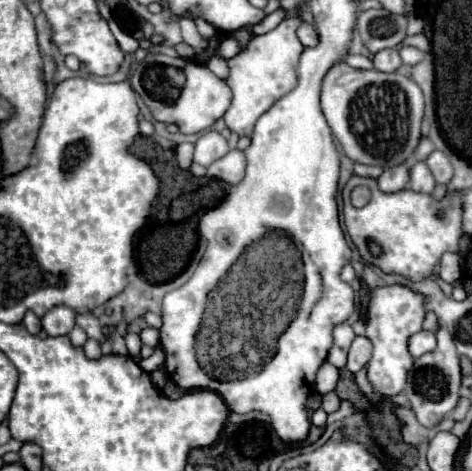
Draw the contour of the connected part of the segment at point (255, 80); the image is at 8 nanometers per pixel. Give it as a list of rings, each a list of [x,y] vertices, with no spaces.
[[[286,17],[278,27],[254,37],[244,51],[228,59],[230,75],[226,83],[232,89],[234,97],[230,109],[224,115],[224,121],[226,127],[240,137],[250,137],[256,119],[264,111],[268,111],[276,103],[276,99],[296,87],[296,63],[300,59],[300,51],[304,51],[304,45],[300,43],[300,39],[296,39],[296,27],[300,27],[300,23],[302,17]]]

